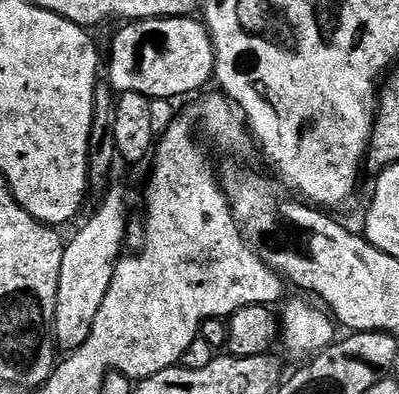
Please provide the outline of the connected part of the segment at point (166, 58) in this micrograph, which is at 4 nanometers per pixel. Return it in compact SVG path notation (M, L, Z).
M194 16L181 18L161 18L132 20L124 24L111 43L109 76L107 81L116 94L125 92L141 93L143 96L158 99L175 99L189 95L212 82L215 72L215 47L212 45L211 32L206 24Z

